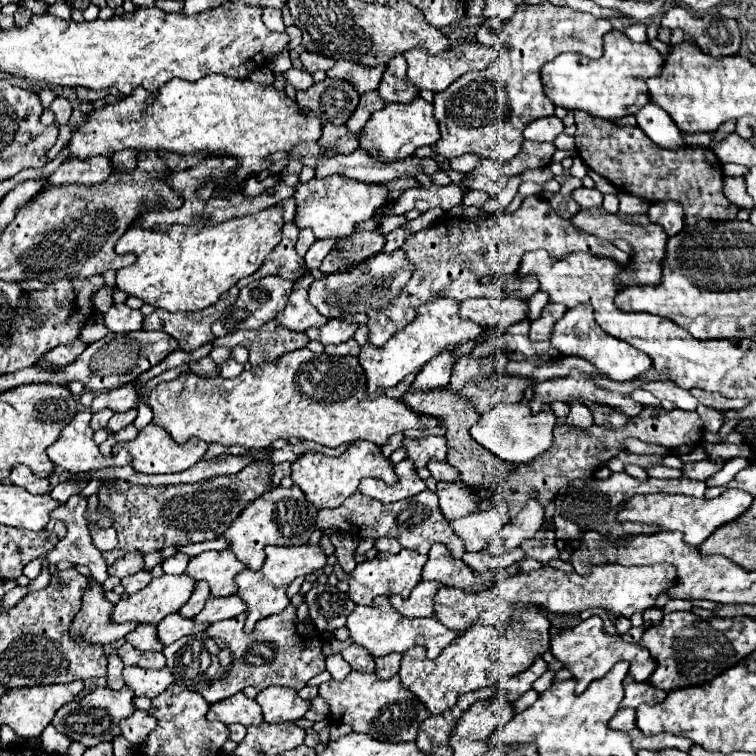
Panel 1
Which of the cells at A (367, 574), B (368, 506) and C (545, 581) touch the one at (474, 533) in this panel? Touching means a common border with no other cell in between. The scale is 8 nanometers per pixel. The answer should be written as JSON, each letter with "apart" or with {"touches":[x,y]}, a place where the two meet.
{"A":"apart","B":{"touches":[456,535]},"C":"apart"}

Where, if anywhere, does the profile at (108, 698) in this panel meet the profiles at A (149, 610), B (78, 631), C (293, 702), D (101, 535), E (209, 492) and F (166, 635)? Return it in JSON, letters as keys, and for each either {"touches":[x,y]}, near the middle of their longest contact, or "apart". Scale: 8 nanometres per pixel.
{"A":"apart","B":"apart","C":"apart","D":"apart","E":"apart","F":"apart"}

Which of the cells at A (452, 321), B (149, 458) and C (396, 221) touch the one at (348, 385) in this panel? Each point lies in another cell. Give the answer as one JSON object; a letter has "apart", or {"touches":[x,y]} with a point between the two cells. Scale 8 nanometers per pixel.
{"A":{"touches":[364,378]},"B":{"touches":[174,439]},"C":"apart"}

